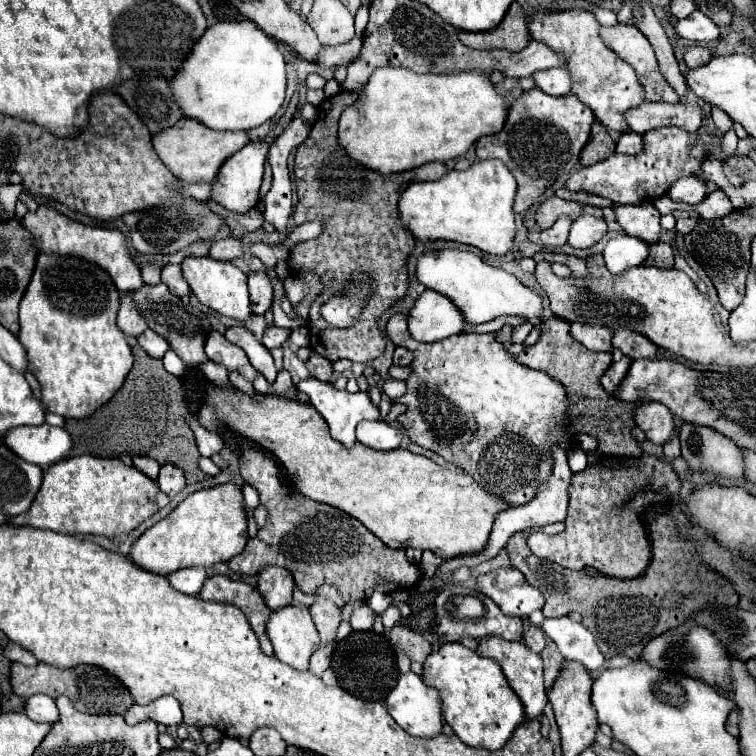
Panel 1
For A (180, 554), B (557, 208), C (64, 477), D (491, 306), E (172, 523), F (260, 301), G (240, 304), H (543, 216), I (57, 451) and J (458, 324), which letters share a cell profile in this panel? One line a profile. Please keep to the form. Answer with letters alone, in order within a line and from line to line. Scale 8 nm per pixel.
A E
B H
C
D
F
G
I
J

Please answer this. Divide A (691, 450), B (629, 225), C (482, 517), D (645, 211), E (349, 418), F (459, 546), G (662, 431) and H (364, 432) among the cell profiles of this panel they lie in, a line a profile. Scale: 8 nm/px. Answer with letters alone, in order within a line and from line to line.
A
B D
C F
E
G
H

